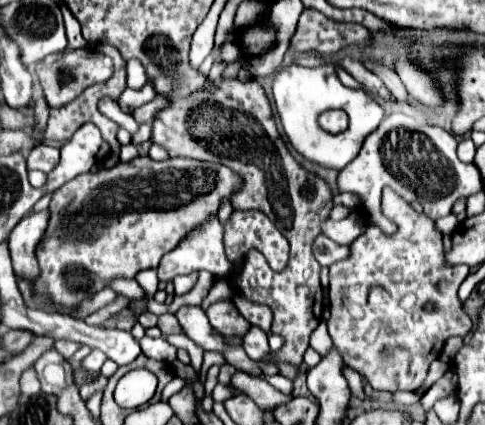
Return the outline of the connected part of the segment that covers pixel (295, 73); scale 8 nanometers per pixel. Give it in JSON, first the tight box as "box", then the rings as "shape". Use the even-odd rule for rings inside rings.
{"box":[272,64,384,170],"shape":[[[298,64],[286,66],[274,74],[272,90],[274,90],[274,100],[276,100],[276,110],[280,114],[284,132],[286,132],[288,140],[292,142],[292,146],[304,158],[308,158],[316,164],[322,164],[326,168],[342,170],[348,162],[352,162],[356,158],[364,138],[370,132],[374,132],[376,126],[380,124],[380,120],[384,118],[382,106],[374,98],[370,98],[364,90],[354,90],[354,88],[344,86],[338,80],[336,68],[332,64],[314,66],[314,68],[306,68],[306,66],[298,66]],[[330,108],[340,108],[350,118],[350,126],[342,132],[342,138],[328,134],[318,124],[318,116]]]}

